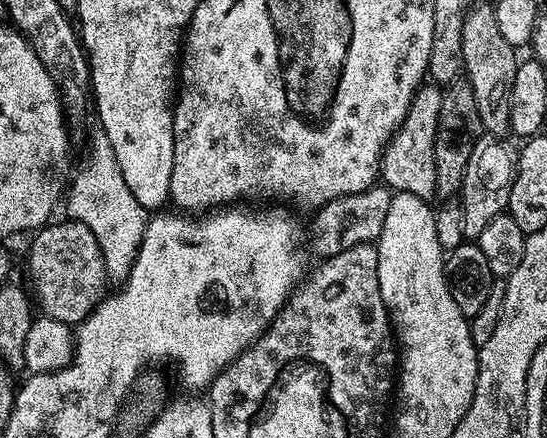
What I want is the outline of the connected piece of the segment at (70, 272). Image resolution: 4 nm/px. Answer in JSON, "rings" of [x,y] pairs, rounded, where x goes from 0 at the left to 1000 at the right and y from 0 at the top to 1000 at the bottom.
{"rings":[[[132,502],[104,505],[91,505],[59,537],[53,616],[68,651],[64,689],[68,699],[75,696],[73,715],[84,726],[139,740],[152,733],[194,678],[190,584],[176,553],[174,532],[157,511]]]}

